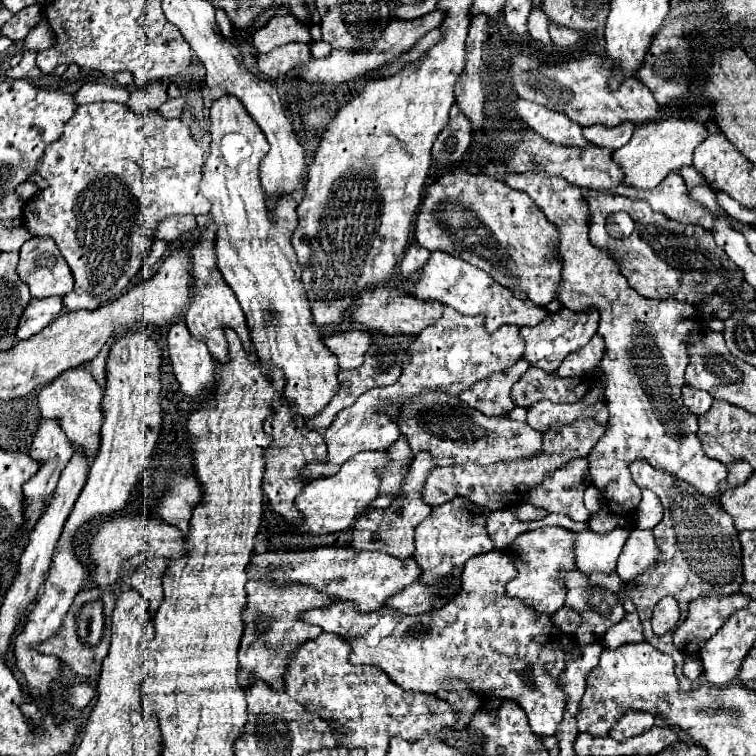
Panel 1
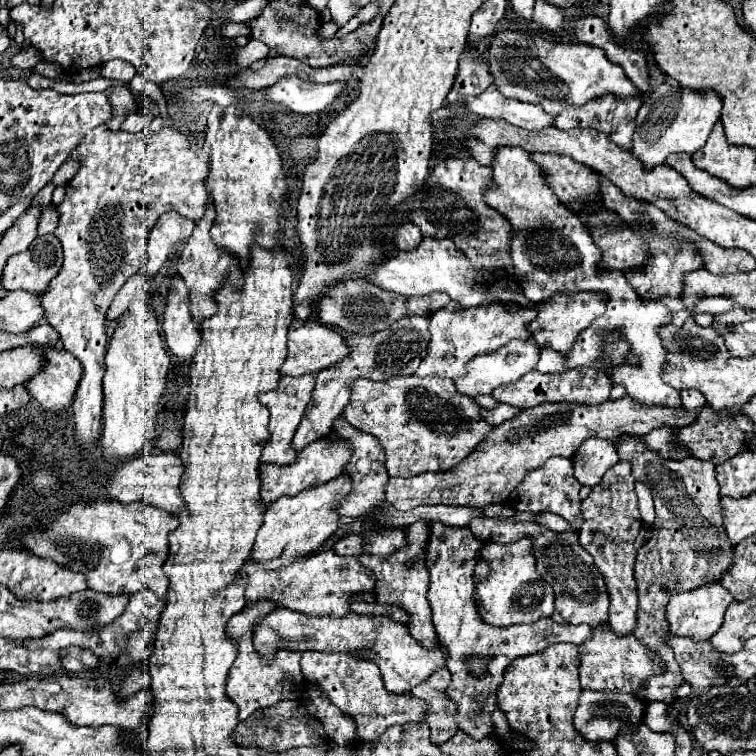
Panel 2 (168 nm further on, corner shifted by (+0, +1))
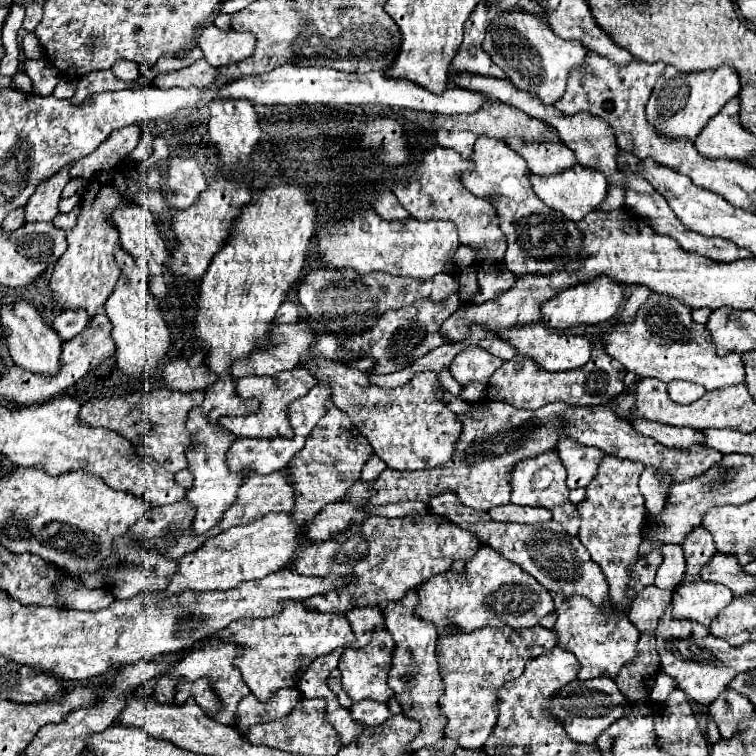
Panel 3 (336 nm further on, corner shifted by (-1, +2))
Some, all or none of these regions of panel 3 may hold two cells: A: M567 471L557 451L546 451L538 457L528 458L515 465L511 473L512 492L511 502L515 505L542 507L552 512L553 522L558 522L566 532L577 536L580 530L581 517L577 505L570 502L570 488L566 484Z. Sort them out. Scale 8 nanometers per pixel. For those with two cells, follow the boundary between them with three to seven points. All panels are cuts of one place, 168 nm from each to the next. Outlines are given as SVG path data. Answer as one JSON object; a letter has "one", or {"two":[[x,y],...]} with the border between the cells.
{"A":"one"}

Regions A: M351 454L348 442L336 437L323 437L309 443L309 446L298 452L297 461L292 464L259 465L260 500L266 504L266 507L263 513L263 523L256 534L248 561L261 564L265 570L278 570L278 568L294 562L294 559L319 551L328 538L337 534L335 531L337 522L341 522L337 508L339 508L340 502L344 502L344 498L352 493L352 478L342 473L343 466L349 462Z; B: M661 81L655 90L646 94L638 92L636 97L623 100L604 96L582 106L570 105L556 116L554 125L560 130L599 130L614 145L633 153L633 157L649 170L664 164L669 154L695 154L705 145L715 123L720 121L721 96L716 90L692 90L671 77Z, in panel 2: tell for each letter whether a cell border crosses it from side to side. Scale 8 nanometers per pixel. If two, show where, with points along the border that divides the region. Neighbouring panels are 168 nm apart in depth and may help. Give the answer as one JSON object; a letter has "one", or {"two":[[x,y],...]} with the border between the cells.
{"A":{"two":[[341,473],[326,482],[303,489],[295,495],[282,495],[266,505]]},"B":{"two":[[643,94],[642,102],[635,116],[630,150]]}}

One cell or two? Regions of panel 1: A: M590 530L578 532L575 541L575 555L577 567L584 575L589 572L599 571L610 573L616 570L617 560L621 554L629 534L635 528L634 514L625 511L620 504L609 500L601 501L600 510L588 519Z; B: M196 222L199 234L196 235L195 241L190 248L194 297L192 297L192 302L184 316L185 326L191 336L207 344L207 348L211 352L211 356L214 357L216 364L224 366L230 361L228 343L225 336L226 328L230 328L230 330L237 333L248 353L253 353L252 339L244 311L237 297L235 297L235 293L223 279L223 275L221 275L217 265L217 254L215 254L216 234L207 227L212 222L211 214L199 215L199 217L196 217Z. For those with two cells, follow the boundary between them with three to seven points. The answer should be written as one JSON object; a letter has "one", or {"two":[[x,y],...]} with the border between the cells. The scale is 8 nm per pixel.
{"A":{"two":[[633,526],[617,525],[603,533],[590,530]]},"B":"one"}

